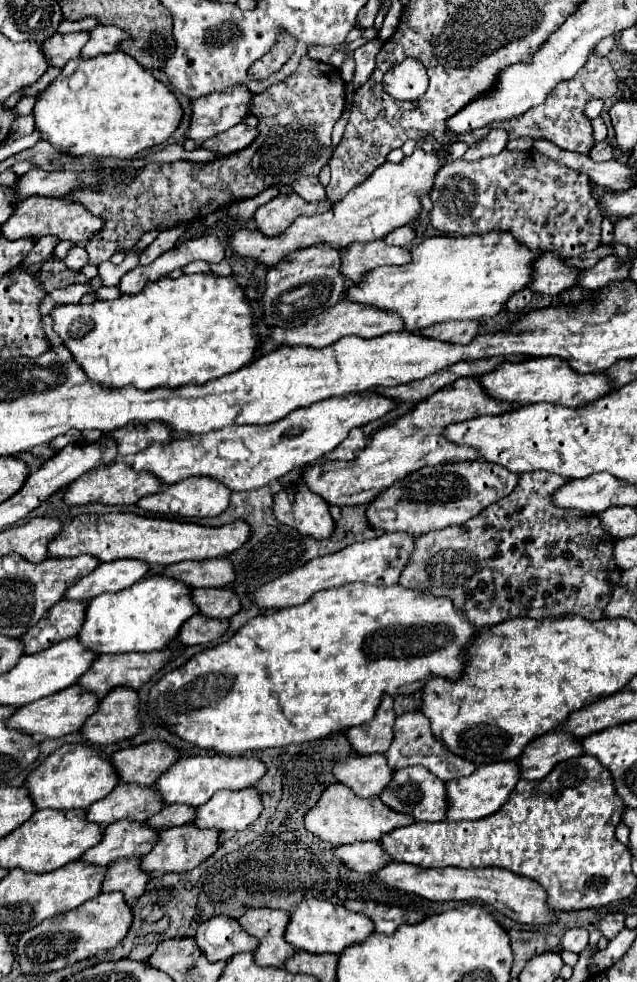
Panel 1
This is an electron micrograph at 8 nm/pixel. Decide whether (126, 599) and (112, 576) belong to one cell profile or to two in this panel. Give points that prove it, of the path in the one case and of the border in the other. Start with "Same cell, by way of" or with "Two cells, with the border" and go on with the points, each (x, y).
Two cells, with the border (87, 604), (101, 594), (120, 592), (146, 577)

